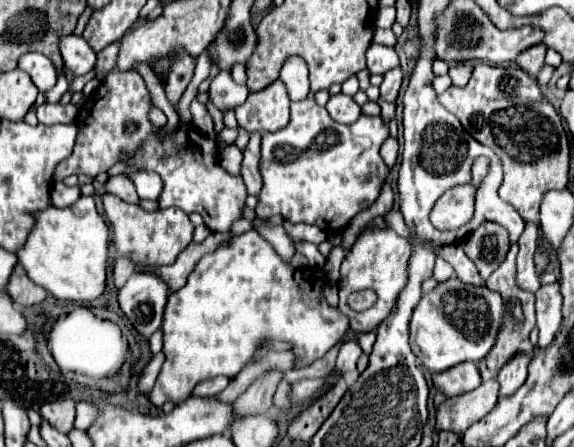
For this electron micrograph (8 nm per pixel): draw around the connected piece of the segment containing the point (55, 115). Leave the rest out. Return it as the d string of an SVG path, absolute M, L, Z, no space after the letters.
M42 103L36 109L36 115L38 115L38 121L44 123L44 125L74 123L76 115L78 115L78 109L72 103L68 103L68 105L46 105L46 103Z

